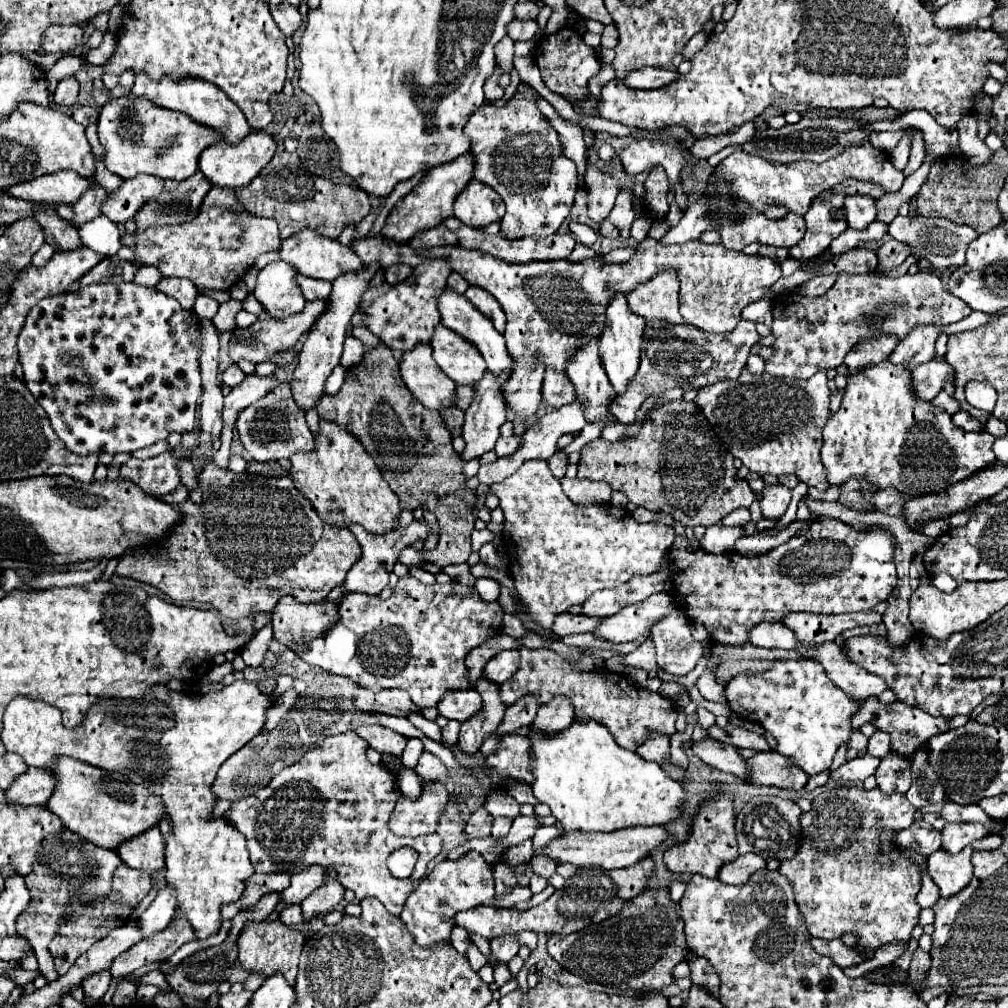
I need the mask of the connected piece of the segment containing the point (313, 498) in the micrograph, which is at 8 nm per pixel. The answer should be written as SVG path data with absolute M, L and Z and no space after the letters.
M321 420L321 434L315 436L315 442L317 442L317 446L315 446L313 452L295 454L295 456L289 458L291 460L289 476L293 478L295 488L311 502L311 506L315 508L319 518L333 528L349 528L353 524L359 524L365 530L369 530L371 534L391 532L393 524L395 524L395 520L399 518L399 512L401 512L399 498L397 498L395 492L391 492L387 480L381 476L379 468L375 466L373 458L365 452L361 442L357 438L353 438L347 430L343 430L339 424L325 422L325 420Z

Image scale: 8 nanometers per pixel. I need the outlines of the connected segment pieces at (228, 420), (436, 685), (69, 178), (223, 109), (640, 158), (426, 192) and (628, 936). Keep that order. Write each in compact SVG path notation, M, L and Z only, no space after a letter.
M247 376L239 386L231 388L231 392L225 398L225 406L223 406L223 434L221 434L221 450L217 451L212 460L217 466L227 468L229 466L229 446L233 440L233 426L235 426L235 418L237 414L247 408L249 404L257 402L259 398L263 398L267 392L271 392L279 382L273 380L271 376L267 378L257 378L257 376Z
M405 576L399 578L391 598L387 600L367 594L349 594L339 606L339 620L319 638L313 638L305 650L295 648L295 652L307 664L347 676L361 688L375 692L385 688L399 688L407 690L413 700L439 700L445 690L459 690L469 684L465 668L467 652L481 646L489 638L495 638L501 632L501 626L503 610L499 602L485 602L475 588L463 586L455 580L447 584L425 586L417 578Z
M57 172L49 176L35 178L31 182L13 184L7 194L31 202L55 202L55 204L75 204L81 194L91 186L87 178L79 178L75 172Z
M141 72L135 78L135 86L129 92L129 98L147 98L151 104L155 104L159 108L183 112L191 120L221 132L221 140L227 142L227 144L239 144L239 140L243 140L251 132L251 126L247 124L247 120L241 114L239 106L235 106L217 86L213 86L209 82L203 82L203 80L193 80L193 78L171 80L171 78L163 78L161 82L151 82L147 78L147 74Z
M633 140L625 150L619 152L619 158L625 166L627 174L647 172L651 166L663 166L670 182L670 190L675 192L675 202L681 212L689 208L691 192L679 183L683 156L687 154L685 148L679 144L669 144L663 140Z
M471 152L455 158L453 162L441 164L437 168L431 168L421 178L421 182L405 198L401 198L393 206L391 214L385 220L385 226L381 230L383 238L395 240L395 242L411 242L411 238L419 230L429 230L431 226L439 226L445 218L453 216L453 202L459 196L459 192L463 192L465 182L473 180L473 168L475 168L475 162L473 162L473 154Z
M647 890L623 904L619 916L601 924L587 926L567 936L551 936L547 954L565 970L587 982L615 986L621 992L663 990L671 984L671 970L687 954L685 932L679 904L669 898L667 890Z

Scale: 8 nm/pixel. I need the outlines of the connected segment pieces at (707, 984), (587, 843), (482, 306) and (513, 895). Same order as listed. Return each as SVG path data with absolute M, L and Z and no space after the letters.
M693 958L689 962L691 968L691 982L697 986L703 986L707 994L713 998L719 998L719 976L715 974L715 968L705 958Z
M639 826L615 832L565 832L561 838L555 838L547 848L543 848L543 856L553 858L555 862L571 862L575 866L601 866L605 870L627 868L643 858L651 856L651 852L669 838L663 826Z
M469 286L465 292L467 300L487 318L491 318L493 326L503 334L505 332L505 314L503 310L499 310L499 302L495 302L495 298L491 298L491 294L487 294L487 290L481 290L477 286Z
M515 886L507 896L501 896L501 898L497 900L497 906L511 908L511 906L517 906L517 904L529 900L531 896L533 896L533 892L531 892L529 888L525 888L525 886Z

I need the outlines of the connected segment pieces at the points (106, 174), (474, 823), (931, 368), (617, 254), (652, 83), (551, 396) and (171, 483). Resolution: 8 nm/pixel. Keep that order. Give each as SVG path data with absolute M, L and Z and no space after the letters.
M97 158L97 172L95 172L95 184L99 184L99 186L103 186L107 192L111 193L115 188L117 188L117 184L121 184L123 182L123 178L119 178L117 174L113 174L113 172L109 172L107 168L105 168L105 164L103 164L103 160L99 160Z
M479 806L467 820L463 832L467 838L487 838L491 834L491 824L493 824L493 816L483 806Z
M931 360L913 370L911 386L915 386L917 398L931 402L943 390L943 382L953 378L955 378L955 372L951 370L951 366L947 366L945 360Z
M619 248L619 250L613 250L601 258L607 258L607 262L625 262L627 258L631 258L635 254L633 248Z
M643 68L643 70L635 70L631 72L623 82L627 86L635 86L635 88L663 88L671 82L675 82L675 78L679 78L681 74L677 70L665 70L665 68Z
M545 370L541 394L543 394L543 400L545 400L549 406L553 406L553 408L571 404L571 402L575 400L573 384L569 382L569 378L567 378L565 374L555 372L555 370Z
M191 448L165 450L163 454L149 460L139 460L131 456L129 462L119 468L119 480L131 480L143 492L161 498L181 486L177 466L179 460L191 460Z

